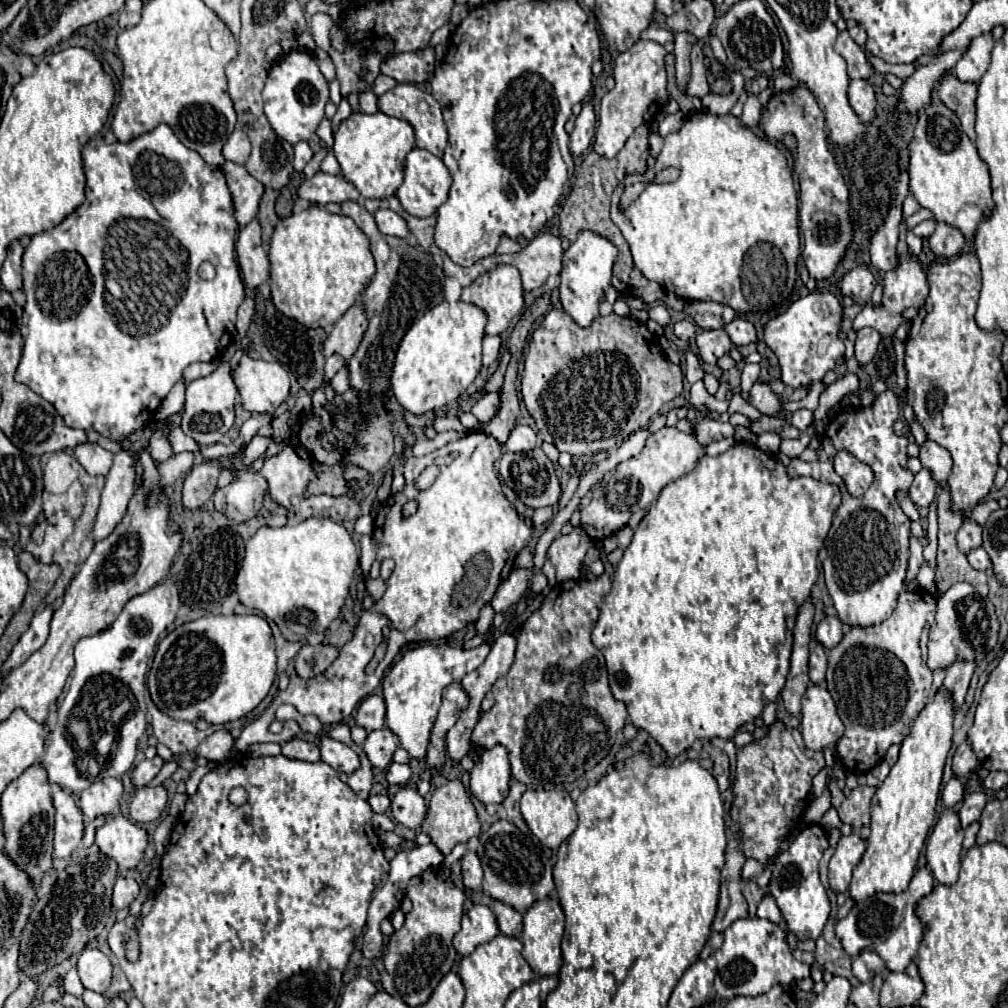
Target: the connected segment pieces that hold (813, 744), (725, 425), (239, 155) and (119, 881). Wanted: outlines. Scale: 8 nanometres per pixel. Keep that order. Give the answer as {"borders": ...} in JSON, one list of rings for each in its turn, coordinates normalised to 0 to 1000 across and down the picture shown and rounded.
{"borders":[[[[804,679],[796,692],[794,726],[802,744],[817,744],[837,728],[829,698],[819,683]]],[[[690,413],[690,417],[687,419],[687,433],[696,440],[702,442],[706,438],[712,438],[720,433],[728,433],[728,423],[724,419],[712,419],[706,415],[698,415],[698,413]]],[[[234,127],[228,133],[224,145],[220,147],[220,153],[224,159],[230,159],[234,163],[242,163],[242,159],[246,159],[248,149],[250,149],[250,143],[248,143],[246,135],[242,135],[242,131],[238,127]]],[[[117,869],[115,871],[115,877],[113,877],[113,887],[111,887],[111,899],[115,903],[119,901],[127,901],[133,891],[137,889],[137,875],[131,873],[131,871],[123,871],[123,869]]]]}

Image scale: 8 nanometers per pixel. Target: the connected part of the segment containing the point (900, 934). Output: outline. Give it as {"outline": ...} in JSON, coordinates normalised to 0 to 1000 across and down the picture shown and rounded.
{"outline":[[[911,859],[901,883],[893,887],[869,885],[857,895],[849,895],[845,903],[829,915],[829,929],[835,935],[835,940],[849,948],[853,942],[867,942],[879,954],[883,964],[897,964],[899,958],[911,948],[911,938],[917,927],[917,919],[909,909],[909,895],[917,891],[927,881],[927,871],[919,859]]]}

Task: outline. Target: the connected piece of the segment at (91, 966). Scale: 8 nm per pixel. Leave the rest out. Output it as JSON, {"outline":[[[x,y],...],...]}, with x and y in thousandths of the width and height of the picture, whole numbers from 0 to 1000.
{"outline":[[[85,940],[77,950],[77,966],[83,980],[93,984],[105,984],[111,972],[109,950],[95,940]]]}

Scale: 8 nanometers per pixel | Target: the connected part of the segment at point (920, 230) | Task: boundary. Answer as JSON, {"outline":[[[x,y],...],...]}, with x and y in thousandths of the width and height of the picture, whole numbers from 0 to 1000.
{"outline":[[[917,218],[917,220],[913,220],[911,224],[907,224],[905,230],[907,230],[909,234],[921,236],[921,234],[927,230],[927,226],[929,226],[929,218]]]}

